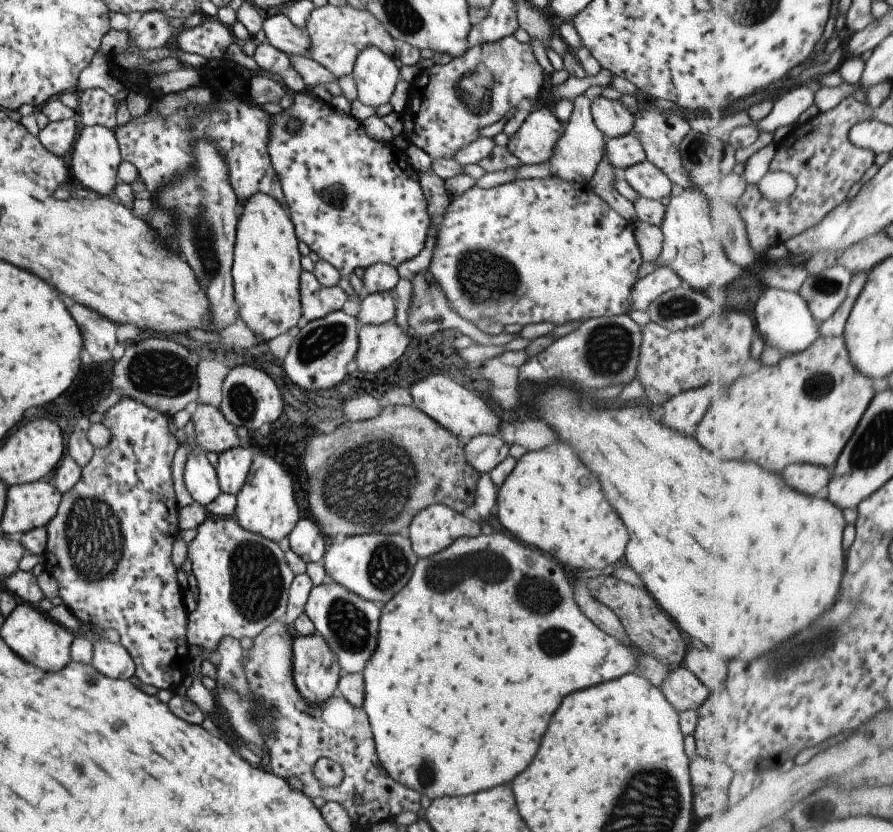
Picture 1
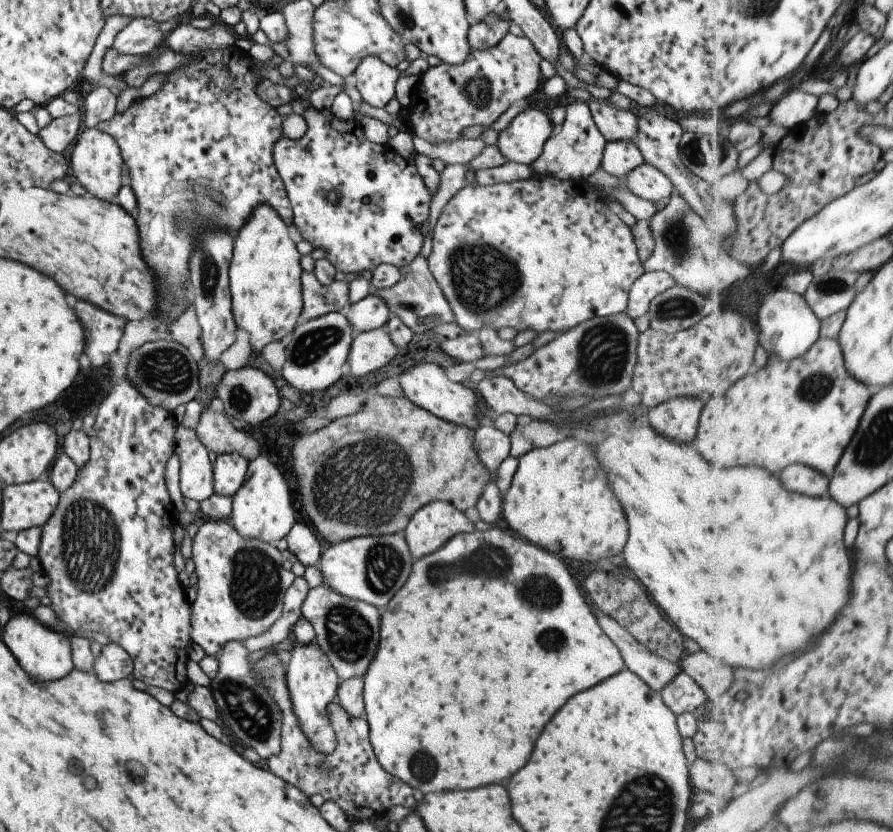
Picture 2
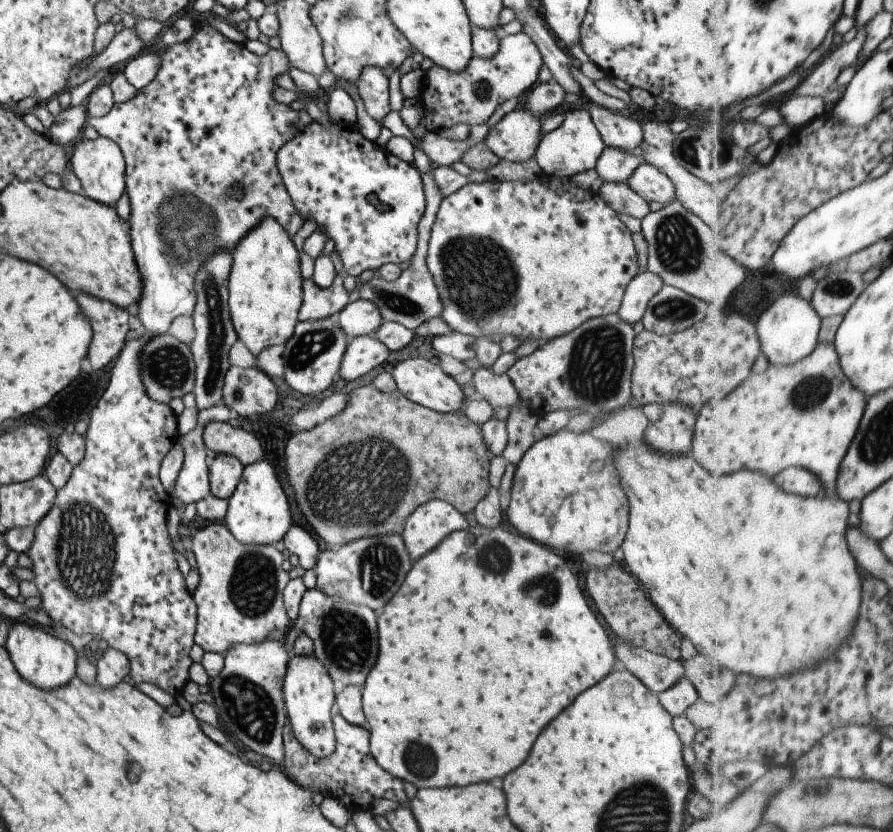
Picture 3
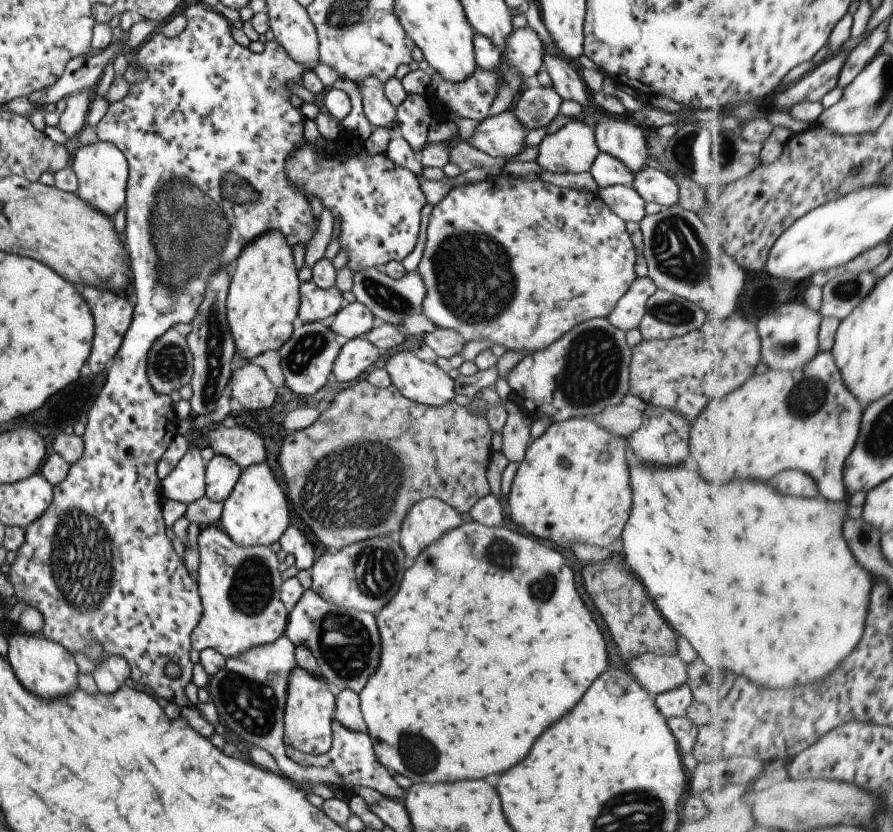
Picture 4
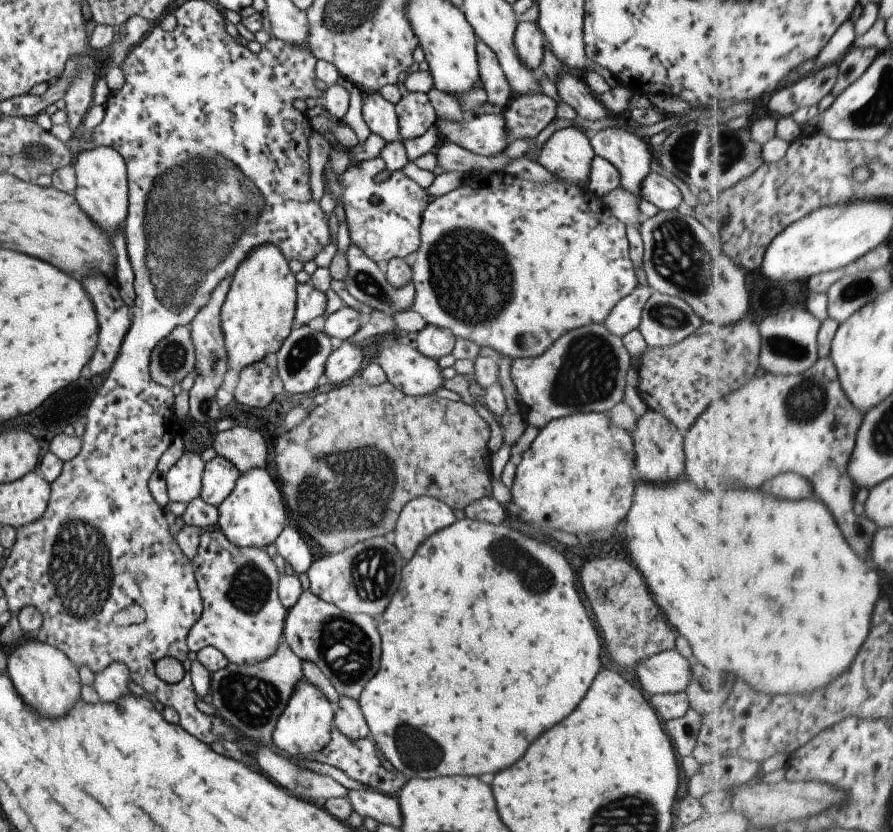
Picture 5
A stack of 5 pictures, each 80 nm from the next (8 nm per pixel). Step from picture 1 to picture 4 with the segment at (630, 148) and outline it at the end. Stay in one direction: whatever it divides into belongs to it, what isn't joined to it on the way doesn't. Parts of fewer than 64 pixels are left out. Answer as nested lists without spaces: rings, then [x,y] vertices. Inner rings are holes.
[[[599,152],[595,156],[589,174],[597,186],[597,193],[601,188],[607,188],[607,186],[631,186],[634,178],[631,170],[627,170],[627,166],[623,166],[623,162],[619,162],[617,158],[609,154],[603,154],[603,152]]]

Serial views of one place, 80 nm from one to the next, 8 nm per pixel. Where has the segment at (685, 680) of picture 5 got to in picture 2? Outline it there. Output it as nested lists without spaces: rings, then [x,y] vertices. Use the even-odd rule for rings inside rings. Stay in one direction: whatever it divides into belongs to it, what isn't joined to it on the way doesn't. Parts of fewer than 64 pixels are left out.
[[[593,608],[592,612],[599,628],[619,650],[624,669],[635,674],[650,690],[659,693],[678,674],[679,663],[668,662],[644,649],[601,610]]]

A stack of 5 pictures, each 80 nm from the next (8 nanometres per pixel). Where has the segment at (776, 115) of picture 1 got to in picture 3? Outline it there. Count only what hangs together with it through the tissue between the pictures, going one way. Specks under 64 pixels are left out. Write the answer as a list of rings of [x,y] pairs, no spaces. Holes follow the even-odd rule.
[[[793,96],[779,108],[787,124],[791,127],[803,128],[827,113],[827,106],[823,97]]]

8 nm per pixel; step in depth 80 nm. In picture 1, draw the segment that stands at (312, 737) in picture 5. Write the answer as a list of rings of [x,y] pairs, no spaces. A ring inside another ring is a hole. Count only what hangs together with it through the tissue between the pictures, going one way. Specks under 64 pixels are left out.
[[[317,632],[303,636],[293,634],[292,639],[292,679],[298,693],[307,703],[315,704],[336,694],[336,686],[341,670],[335,655],[330,651],[324,638]]]

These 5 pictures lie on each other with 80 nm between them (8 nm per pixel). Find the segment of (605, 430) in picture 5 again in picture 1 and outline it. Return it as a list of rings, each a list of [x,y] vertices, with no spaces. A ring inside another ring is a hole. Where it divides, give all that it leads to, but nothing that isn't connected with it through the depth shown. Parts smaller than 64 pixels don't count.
[[[557,441],[536,451],[527,451],[516,460],[514,469],[505,477],[503,484],[496,487],[496,508],[499,524],[517,540],[530,547],[539,548],[541,552],[553,556],[557,562],[569,566],[573,570],[602,570],[609,564],[619,562],[624,556],[627,544],[627,532],[621,526],[615,512],[605,502],[599,482],[587,470],[575,452],[565,444]]]

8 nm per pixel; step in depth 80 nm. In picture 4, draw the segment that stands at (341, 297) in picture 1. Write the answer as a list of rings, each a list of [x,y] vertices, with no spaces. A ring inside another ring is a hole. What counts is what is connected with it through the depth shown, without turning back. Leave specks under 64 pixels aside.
[[[313,282],[299,284],[299,305],[297,317],[302,323],[313,323],[327,316],[335,315],[341,308],[341,294],[333,286],[321,290]]]

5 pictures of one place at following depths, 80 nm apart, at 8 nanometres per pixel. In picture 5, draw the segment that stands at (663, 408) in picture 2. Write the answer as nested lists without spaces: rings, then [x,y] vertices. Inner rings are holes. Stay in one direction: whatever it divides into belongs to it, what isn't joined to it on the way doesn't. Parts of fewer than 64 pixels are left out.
[[[649,410],[643,414],[630,433],[633,440],[633,457],[635,475],[649,482],[659,480],[673,480],[683,474],[683,435],[675,430],[675,426],[655,410]]]

